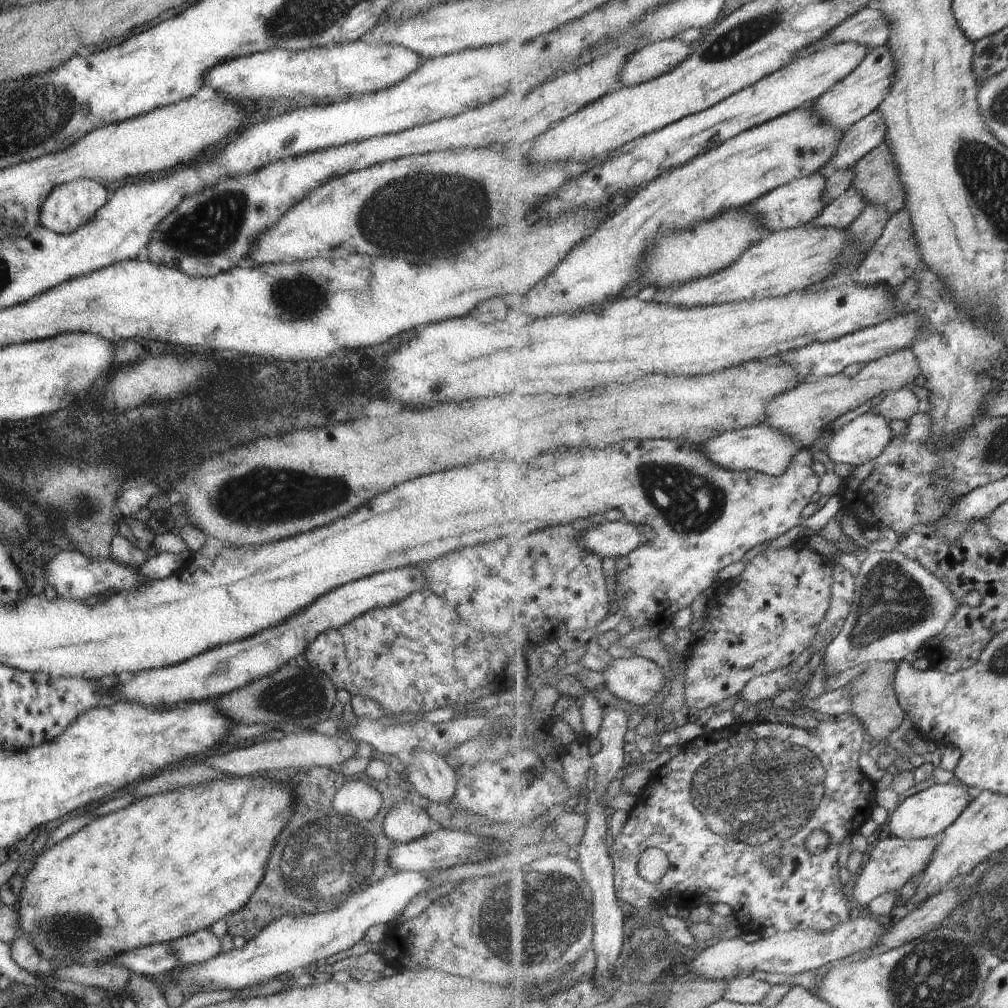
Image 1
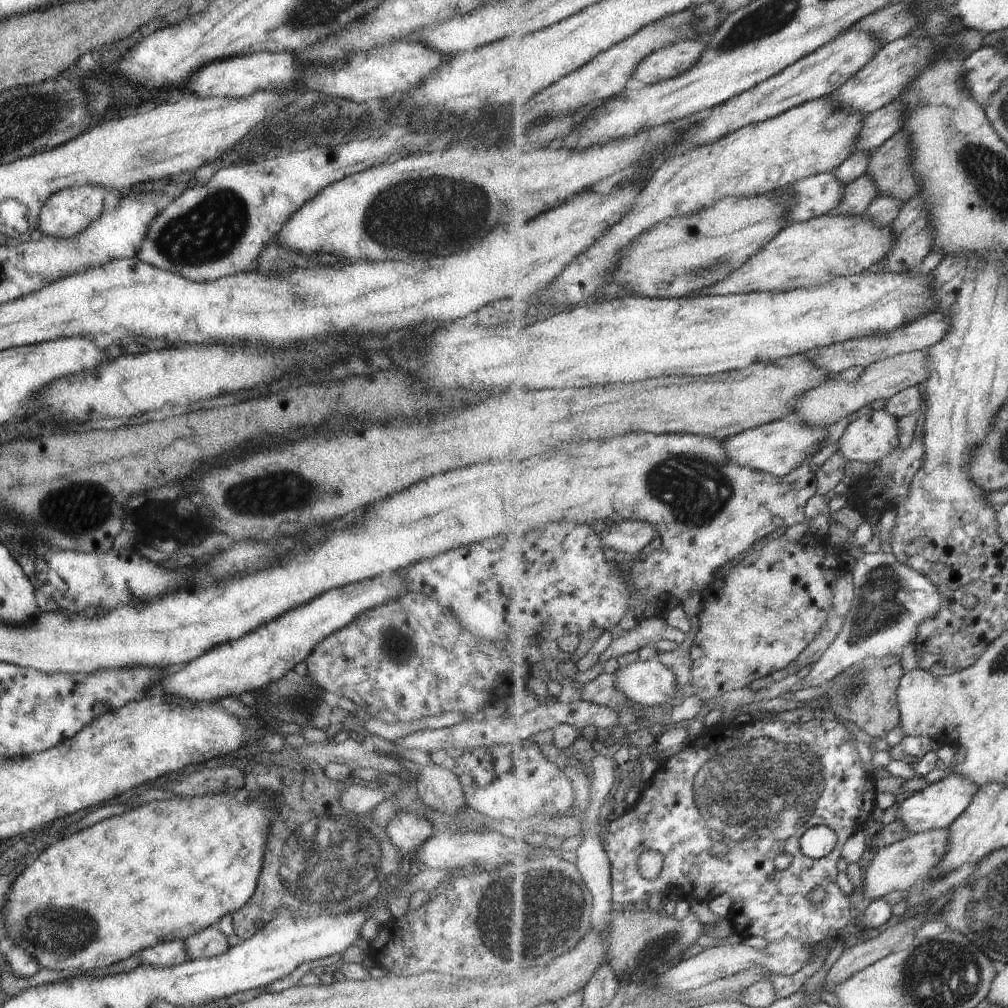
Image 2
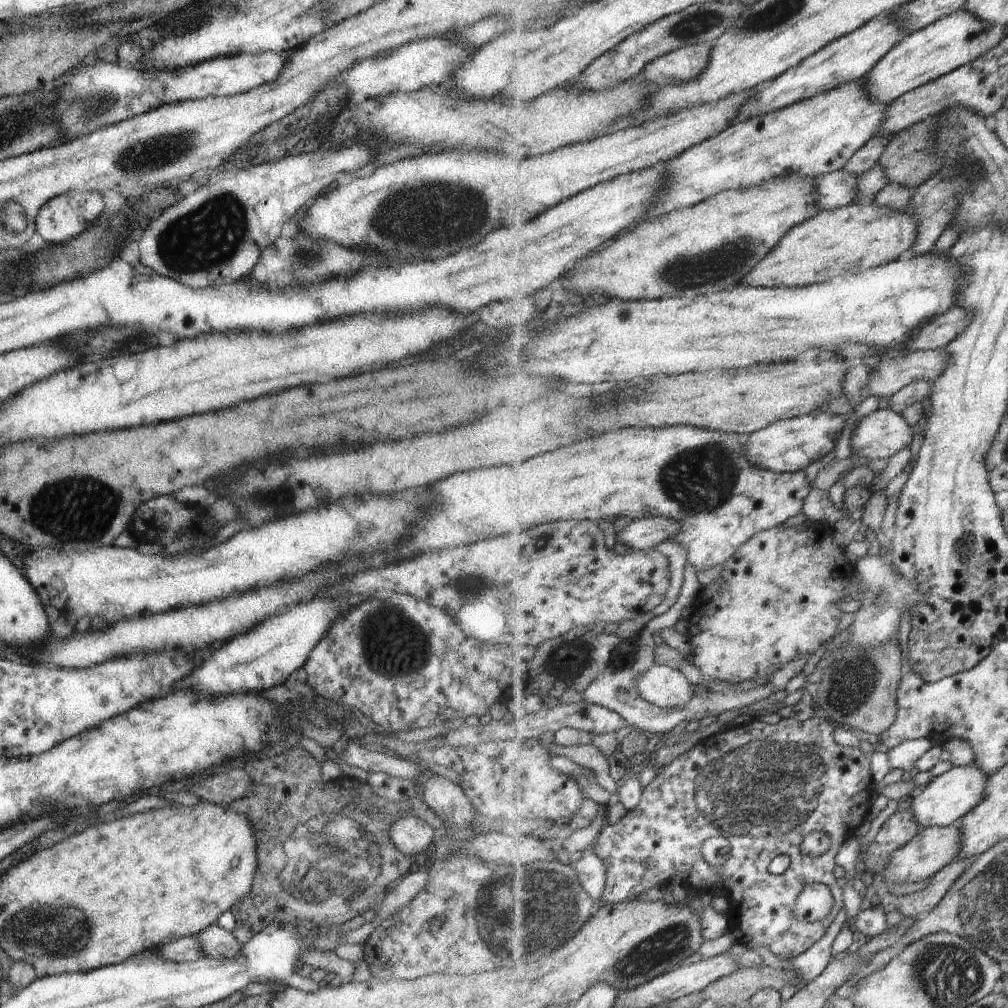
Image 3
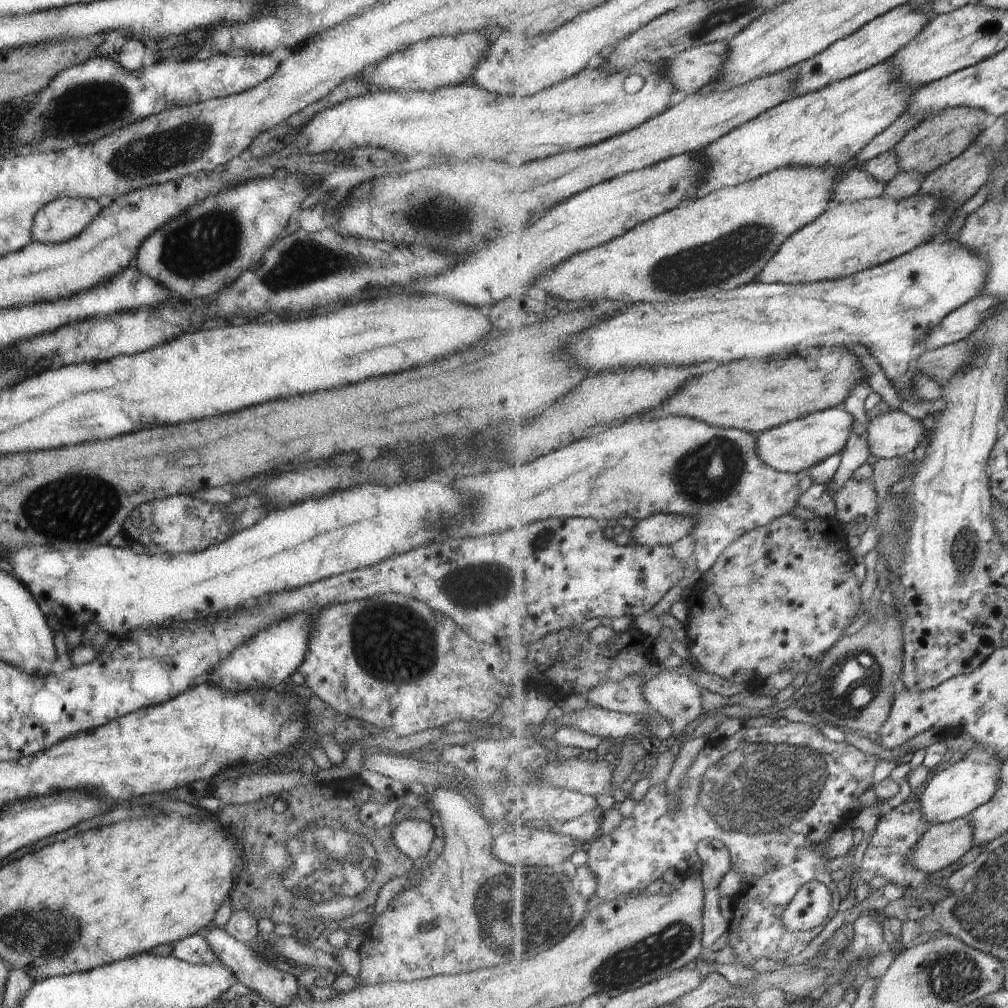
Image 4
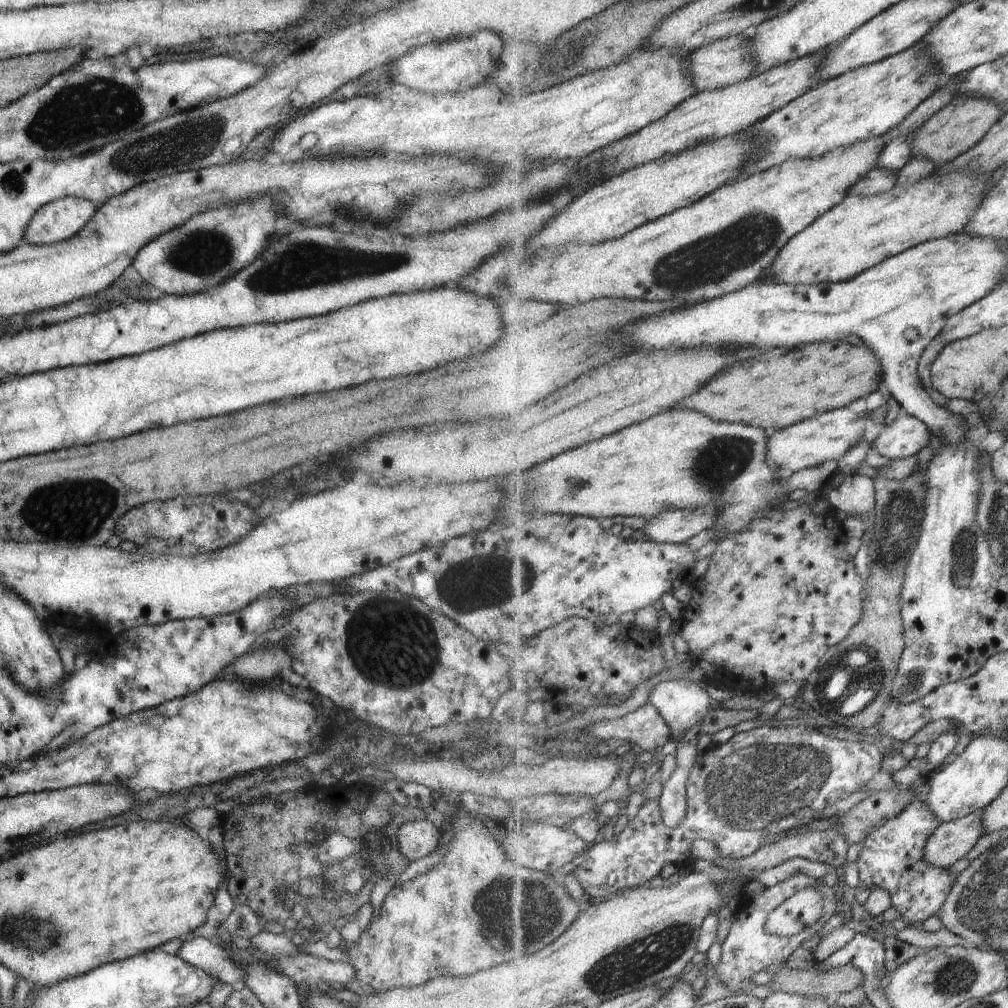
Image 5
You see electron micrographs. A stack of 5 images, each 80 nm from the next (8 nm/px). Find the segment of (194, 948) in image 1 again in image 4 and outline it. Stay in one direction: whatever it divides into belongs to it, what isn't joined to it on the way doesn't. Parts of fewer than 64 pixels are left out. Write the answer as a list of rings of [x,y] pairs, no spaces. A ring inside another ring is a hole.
[[[208,926],[203,936],[218,960],[227,967],[235,976],[236,981],[241,981],[250,991],[257,993],[265,1002],[274,1007],[286,1007],[296,996],[297,982],[293,975],[278,970],[264,961],[255,950],[241,941],[236,941],[223,928]]]

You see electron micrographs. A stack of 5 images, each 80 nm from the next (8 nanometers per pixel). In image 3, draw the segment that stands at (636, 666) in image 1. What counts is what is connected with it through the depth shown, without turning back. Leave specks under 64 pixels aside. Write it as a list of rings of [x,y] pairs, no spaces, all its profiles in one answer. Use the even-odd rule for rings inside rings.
[[[654,664],[638,680],[638,691],[647,702],[664,709],[688,705],[695,698],[695,686],[674,667]]]

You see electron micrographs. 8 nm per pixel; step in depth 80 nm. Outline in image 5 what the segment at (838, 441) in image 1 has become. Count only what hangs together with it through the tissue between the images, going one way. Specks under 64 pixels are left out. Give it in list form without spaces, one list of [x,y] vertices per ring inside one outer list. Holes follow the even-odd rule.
[[[900,413],[873,441],[872,447],[889,459],[906,459],[918,455],[930,445],[930,428],[914,416]]]

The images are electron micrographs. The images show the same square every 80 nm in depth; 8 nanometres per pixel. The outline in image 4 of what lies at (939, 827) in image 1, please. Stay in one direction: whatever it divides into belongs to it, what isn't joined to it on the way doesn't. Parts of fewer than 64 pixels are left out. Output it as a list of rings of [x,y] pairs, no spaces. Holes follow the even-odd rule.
[[[974,745],[961,760],[946,766],[945,770],[935,773],[925,781],[923,793],[916,795],[922,802],[924,817],[932,826],[950,823],[967,817],[980,806],[987,804],[998,792],[1003,763],[1004,760],[993,749]]]

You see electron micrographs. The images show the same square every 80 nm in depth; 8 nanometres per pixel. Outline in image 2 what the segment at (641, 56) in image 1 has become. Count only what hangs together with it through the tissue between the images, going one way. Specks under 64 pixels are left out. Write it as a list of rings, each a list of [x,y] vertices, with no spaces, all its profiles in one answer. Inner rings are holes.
[[[701,41],[663,47],[638,66],[634,78],[644,82],[647,87],[677,78],[698,64],[706,48],[707,44]]]

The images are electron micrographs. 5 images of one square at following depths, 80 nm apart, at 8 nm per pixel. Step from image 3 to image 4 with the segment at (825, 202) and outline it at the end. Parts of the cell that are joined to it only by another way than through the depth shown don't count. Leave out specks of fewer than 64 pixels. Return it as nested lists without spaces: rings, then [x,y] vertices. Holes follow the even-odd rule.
[[[855,167],[850,171],[840,172],[840,178],[834,186],[833,204],[872,199],[885,194],[887,183],[878,181],[865,169]]]

